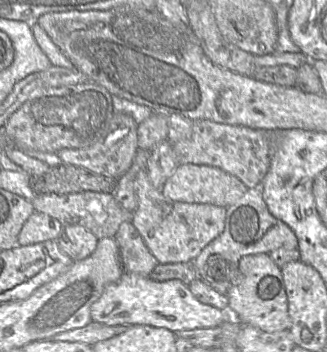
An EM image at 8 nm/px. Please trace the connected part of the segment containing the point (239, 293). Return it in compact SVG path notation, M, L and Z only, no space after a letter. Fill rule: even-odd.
M269 254L246 255L240 259L238 276L235 273L233 285L227 295L228 311L242 325L273 333L289 330L291 319L288 314L288 300L281 269Z

